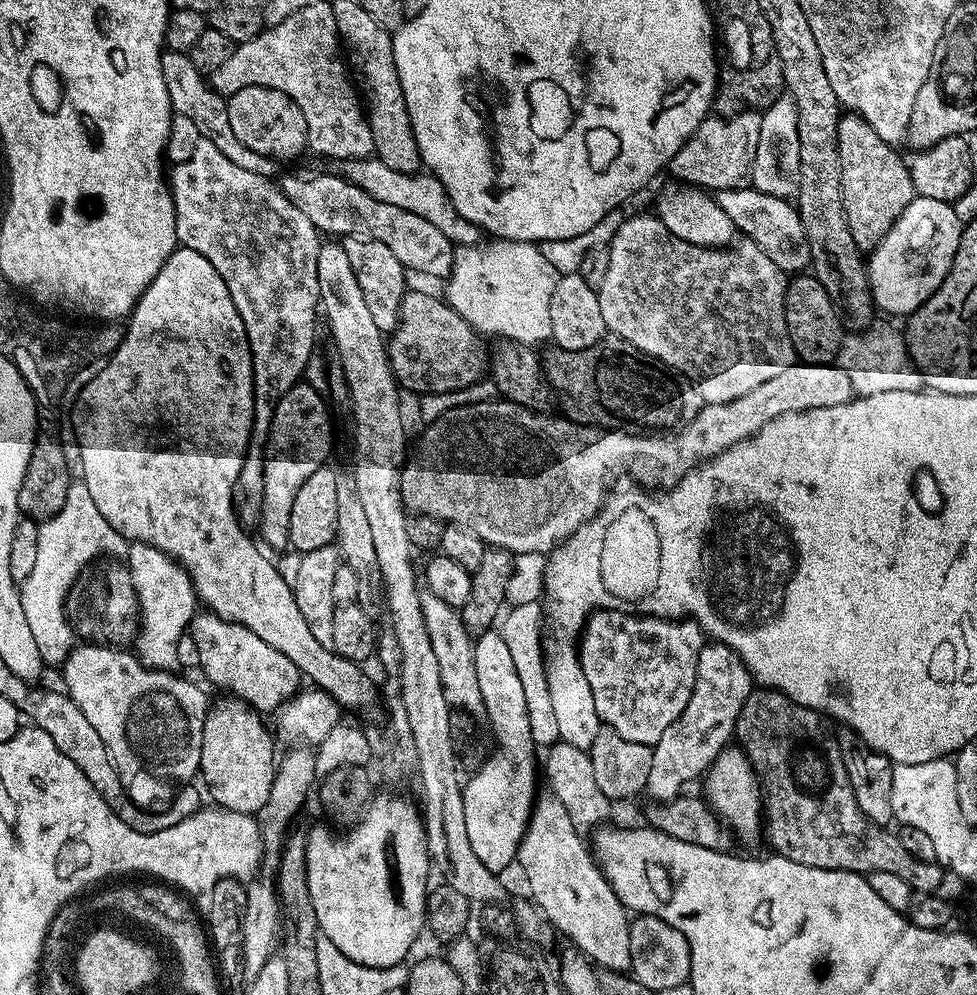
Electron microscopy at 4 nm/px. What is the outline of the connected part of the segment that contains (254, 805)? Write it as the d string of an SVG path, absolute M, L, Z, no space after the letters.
M224 698L211 705L208 716L204 720L202 730L202 758L200 759L199 775L204 776L208 783L208 792L213 796L215 803L221 808L229 808L232 812L246 812L259 814L270 796L271 786L274 785L276 776L278 751L272 745L273 733L264 726L261 713L244 701L235 698Z

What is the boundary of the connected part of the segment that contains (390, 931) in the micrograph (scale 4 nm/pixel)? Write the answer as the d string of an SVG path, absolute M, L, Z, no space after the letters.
M377 795L364 815L345 832L345 836L335 836L324 828L316 828L306 836L306 874L320 932L346 958L367 968L403 964L409 959L412 943L419 938L420 931L425 931L428 914L428 840L424 837L420 812L404 800Z

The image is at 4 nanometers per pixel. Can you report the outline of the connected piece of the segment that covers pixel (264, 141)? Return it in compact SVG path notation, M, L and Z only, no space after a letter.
M246 86L227 97L230 114L230 130L234 130L238 142L263 156L271 156L277 162L288 160L300 151L305 151L308 143L306 118L302 110L282 90L266 86Z

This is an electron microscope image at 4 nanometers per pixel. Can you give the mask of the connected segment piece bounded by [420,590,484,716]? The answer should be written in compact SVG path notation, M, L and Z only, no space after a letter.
M424 590L420 593L420 601L422 602L422 616L426 618L426 634L430 634L430 646L438 658L438 674L442 678L442 690L446 694L446 702L453 709L461 708L462 711L469 712L472 716L480 716L484 711L484 703L482 702L482 689L478 687L478 670L476 669L478 653L474 647L473 637L468 635L459 611L450 607L446 602L442 602L442 598Z

